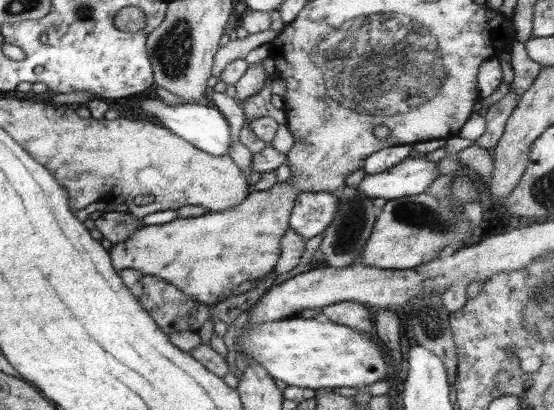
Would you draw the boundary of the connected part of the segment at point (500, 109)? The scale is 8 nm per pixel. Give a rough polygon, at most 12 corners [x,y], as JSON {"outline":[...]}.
{"outline":[[510,91],[486,111],[486,131],[476,139],[490,153],[504,133],[520,95]]}

